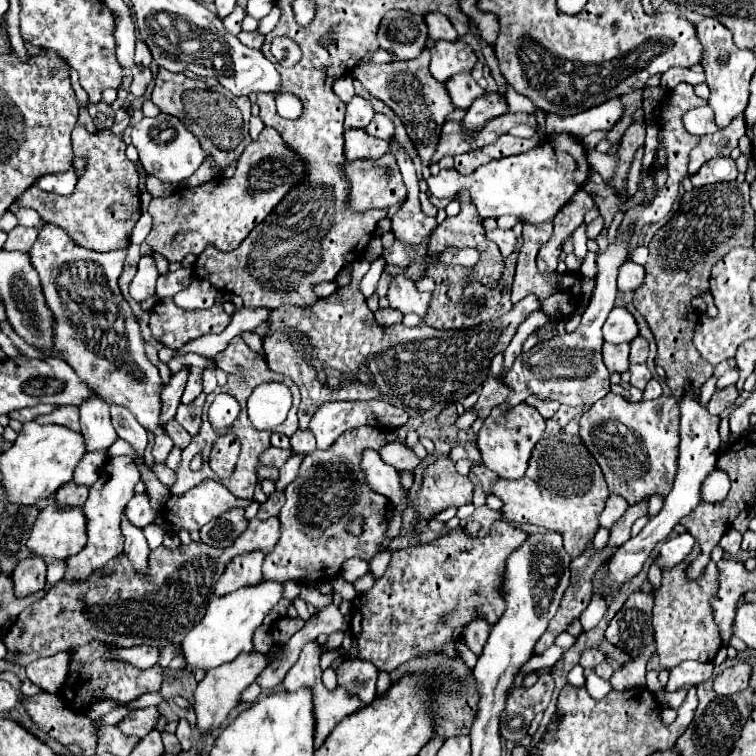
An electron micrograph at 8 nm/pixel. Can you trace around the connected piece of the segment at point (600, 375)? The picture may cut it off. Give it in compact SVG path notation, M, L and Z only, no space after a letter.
M628 226L628 230L614 238L614 242L598 254L598 274L596 274L596 288L592 290L590 304L586 312L582 314L580 326L572 334L554 336L548 342L536 344L532 350L522 352L512 370L506 378L486 378L480 388L480 398L476 402L478 418L488 418L490 410L498 404L520 404L530 394L534 394L540 400L558 400L568 406L584 406L590 408L594 402L604 398L610 392L610 374L602 362L602 326L614 308L616 298L616 276L618 268L622 266L624 258L628 258L628 240L634 232L634 226Z

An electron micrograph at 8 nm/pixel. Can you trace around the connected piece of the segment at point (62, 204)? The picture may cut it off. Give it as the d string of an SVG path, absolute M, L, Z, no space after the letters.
M79 124L73 129L71 140L74 156L86 159L86 170L80 174L76 190L70 196L58 196L32 186L16 200L16 204L36 210L42 222L60 226L78 246L96 252L126 248L130 244L134 224L140 218L140 190L138 172L124 154L124 140L114 136L110 130L89 133Z

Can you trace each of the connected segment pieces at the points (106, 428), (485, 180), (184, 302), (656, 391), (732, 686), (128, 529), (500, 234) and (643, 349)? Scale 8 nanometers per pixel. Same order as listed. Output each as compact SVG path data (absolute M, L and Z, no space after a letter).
M98 398L84 402L80 408L80 428L86 452L108 450L118 438L110 422L110 410Z
M560 134L548 138L544 146L532 148L526 154L502 158L500 162L490 162L470 176L462 176L458 170L440 170L440 174L430 176L426 184L430 196L438 200L452 198L456 192L468 190L472 196L472 204L478 208L478 214L482 218L500 218L504 214L512 214L522 222L540 224L546 220L554 220L556 212L584 184L588 172L590 168L582 144L568 134Z
M194 278L190 282L188 288L184 288L182 292L178 292L174 296L174 304L182 310L204 310L210 308L214 304L214 298L220 292L216 292L216 288L200 278Z
M654 378L646 384L646 388L642 390L642 400L654 400L654 398L660 398L662 396L662 386L660 382L656 382Z
M738 662L732 668L724 670L720 676L714 680L714 692L720 696L730 696L736 692L742 692L748 686L752 674L752 666L748 662Z
M122 512L122 534L126 538L126 544L124 544L124 554L128 554L128 560L136 566L138 572L144 572L148 568L148 554L150 554L150 548L148 548L148 542L144 538L144 532L142 528L134 526L126 514Z
M496 228L496 230L486 232L486 238L492 240L494 244L498 244L502 258L508 258L508 256L514 252L514 246L516 246L516 234L514 234L512 230Z
M636 336L636 338L630 342L630 362L644 364L646 358L648 358L648 342L646 342L646 338Z

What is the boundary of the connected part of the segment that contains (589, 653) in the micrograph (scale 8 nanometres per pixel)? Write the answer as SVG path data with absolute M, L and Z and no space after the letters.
M584 650L582 658L580 658L580 666L582 668L594 668L598 666L602 660L606 658L606 654L602 650Z

